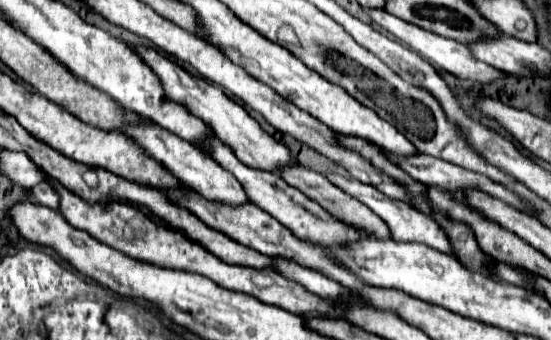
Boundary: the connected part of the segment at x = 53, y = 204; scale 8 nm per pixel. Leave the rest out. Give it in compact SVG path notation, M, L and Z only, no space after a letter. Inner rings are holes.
M41 181L39 185L35 185L29 193L31 193L31 197L35 197L41 205L51 207L51 209L59 209L59 197L55 195L55 189L53 189L47 181Z

